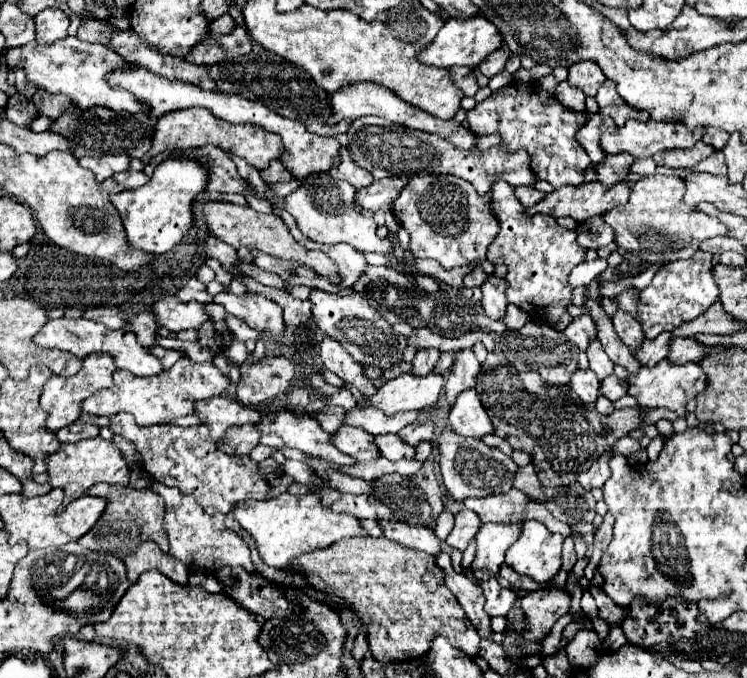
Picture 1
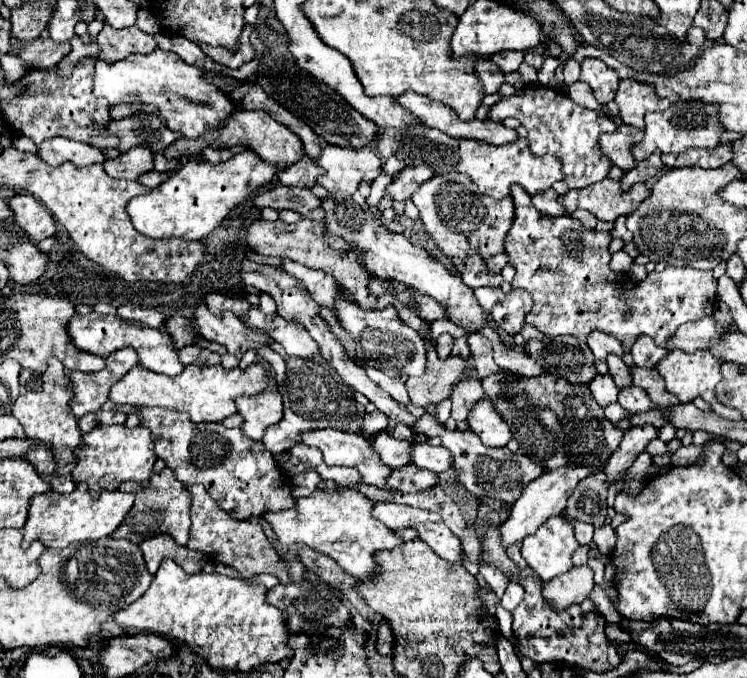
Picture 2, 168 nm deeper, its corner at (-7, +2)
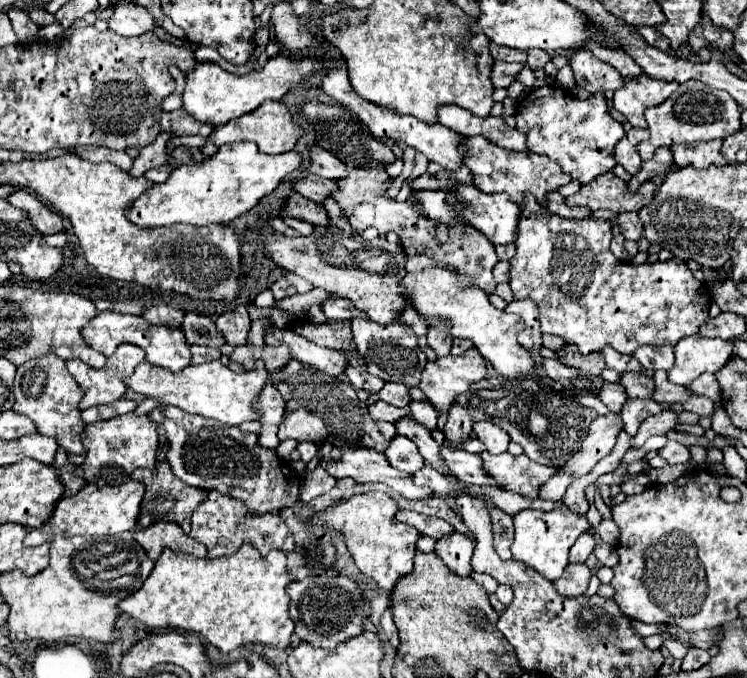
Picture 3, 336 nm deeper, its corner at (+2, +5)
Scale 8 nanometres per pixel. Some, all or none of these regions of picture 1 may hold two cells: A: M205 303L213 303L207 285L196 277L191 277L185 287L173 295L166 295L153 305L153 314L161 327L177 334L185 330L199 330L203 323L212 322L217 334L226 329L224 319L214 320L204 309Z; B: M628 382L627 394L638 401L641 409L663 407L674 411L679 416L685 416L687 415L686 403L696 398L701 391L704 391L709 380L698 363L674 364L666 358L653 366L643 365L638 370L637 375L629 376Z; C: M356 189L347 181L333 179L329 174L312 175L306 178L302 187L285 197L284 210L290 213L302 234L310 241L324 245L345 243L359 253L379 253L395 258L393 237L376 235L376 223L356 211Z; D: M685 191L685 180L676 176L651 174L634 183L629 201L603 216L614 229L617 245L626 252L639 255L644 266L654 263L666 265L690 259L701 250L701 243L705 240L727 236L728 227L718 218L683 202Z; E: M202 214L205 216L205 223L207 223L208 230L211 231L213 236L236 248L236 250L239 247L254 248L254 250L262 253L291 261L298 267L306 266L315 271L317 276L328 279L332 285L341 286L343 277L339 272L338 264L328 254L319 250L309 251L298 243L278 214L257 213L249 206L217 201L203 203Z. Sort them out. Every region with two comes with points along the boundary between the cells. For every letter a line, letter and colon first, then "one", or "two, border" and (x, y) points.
A: two, border (175, 293), (183, 301), (197, 300), (202, 303)
B: one
C: one
D: one
E: one

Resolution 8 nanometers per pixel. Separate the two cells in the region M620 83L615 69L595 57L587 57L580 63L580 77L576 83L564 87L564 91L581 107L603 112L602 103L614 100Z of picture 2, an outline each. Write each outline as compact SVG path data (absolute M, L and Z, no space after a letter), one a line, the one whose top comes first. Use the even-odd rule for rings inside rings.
M587 57L580 63L578 80L589 85L597 102L605 104L614 100L620 83L617 71L595 57Z
M577 80L576 83L565 86L564 91L577 105L592 109L593 111L603 112L603 107L601 107L602 103L597 102L589 85Z

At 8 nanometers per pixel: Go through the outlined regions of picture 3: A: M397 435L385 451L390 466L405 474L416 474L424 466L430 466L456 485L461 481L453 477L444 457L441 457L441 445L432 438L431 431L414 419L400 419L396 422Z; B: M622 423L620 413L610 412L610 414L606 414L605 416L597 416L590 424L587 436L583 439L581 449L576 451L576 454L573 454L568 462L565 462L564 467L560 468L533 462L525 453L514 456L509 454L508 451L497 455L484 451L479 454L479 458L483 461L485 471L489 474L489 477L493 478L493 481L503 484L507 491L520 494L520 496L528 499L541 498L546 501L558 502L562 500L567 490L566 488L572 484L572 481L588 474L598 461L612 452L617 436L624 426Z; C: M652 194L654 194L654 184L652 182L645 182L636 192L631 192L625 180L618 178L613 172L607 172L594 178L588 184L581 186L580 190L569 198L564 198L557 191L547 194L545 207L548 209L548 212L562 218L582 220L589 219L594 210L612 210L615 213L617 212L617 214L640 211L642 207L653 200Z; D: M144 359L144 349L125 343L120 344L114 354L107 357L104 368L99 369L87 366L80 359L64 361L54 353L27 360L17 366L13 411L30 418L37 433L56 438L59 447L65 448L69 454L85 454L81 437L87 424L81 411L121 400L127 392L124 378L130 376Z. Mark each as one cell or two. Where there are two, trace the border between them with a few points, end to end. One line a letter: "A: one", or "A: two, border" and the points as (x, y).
A: two, border (397, 435), (405, 435), (415, 445), (425, 465)
B: two, border (560, 468), (539, 489), (539, 497)
C: two, border (565, 198), (564, 201), (568, 205), (586, 206), (592, 211)
D: two, border (66, 361), (69, 373), (83, 391), (78, 402), (81, 410)

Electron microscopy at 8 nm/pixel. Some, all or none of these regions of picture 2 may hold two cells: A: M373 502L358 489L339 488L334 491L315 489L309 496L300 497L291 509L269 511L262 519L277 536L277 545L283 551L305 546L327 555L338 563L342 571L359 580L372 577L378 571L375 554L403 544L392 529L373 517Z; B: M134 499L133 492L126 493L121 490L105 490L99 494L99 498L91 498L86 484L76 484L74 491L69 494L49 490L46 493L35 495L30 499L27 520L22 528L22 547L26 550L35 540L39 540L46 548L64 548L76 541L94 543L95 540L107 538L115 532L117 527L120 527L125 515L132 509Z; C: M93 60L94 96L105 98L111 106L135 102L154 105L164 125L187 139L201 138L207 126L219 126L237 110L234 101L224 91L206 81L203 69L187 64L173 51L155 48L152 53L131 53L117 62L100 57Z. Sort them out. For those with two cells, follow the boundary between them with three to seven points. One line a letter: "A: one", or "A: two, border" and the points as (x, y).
A: one
B: one
C: one

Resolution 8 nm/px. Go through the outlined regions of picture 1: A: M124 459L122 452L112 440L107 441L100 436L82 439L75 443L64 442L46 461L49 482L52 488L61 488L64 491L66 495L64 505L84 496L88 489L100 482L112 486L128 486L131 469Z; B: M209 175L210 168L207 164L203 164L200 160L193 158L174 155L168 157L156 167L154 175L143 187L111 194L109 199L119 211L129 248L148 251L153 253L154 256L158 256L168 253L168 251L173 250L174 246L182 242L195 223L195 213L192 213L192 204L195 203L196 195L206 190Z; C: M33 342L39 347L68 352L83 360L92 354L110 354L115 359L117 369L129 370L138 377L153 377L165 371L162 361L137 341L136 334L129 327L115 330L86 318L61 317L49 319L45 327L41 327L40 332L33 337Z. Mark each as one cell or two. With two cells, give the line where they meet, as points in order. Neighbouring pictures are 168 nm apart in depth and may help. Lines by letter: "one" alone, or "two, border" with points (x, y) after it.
A: one
B: one
C: one

